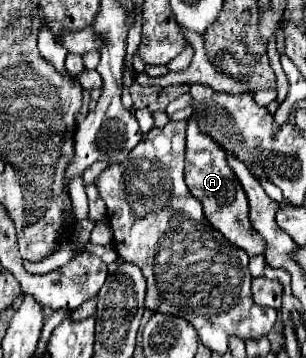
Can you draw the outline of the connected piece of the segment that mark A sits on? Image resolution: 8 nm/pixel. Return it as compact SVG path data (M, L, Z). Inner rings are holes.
M191 118L187 128L187 152L185 152L185 182L189 186L189 192L203 204L205 218L211 222L213 228L217 228L231 244L245 250L249 256L259 256L265 252L265 240L253 230L249 224L249 204L245 190L241 188L239 180L233 176L233 170L227 164L225 152L221 146L209 136L201 134L197 130L197 122Z

